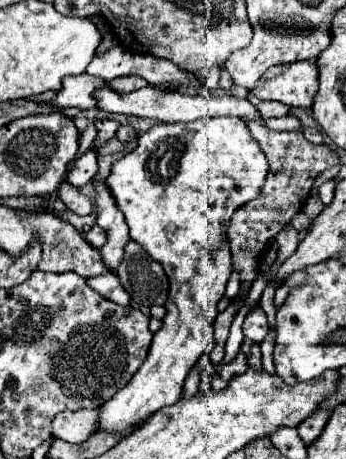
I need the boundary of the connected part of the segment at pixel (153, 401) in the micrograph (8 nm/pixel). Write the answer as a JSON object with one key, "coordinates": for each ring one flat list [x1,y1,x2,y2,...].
{"coordinates":[[214,117,198,119,192,123,156,125,138,139,138,147,118,159,106,185,116,201,116,207,124,213,130,227,130,239,140,243,152,259,156,259,168,275,168,303,162,327,154,333,148,357,130,379,108,403,100,407,100,429,108,433,122,433,138,419,148,419,152,413,166,405,174,405,180,399,184,379,196,365,202,353,214,345,212,323,218,315,218,301,224,297,228,277,232,273,232,255,228,251,226,227,232,213,254,199,264,185,268,163,260,151,256,139,250,135,246,123,236,117]]}

